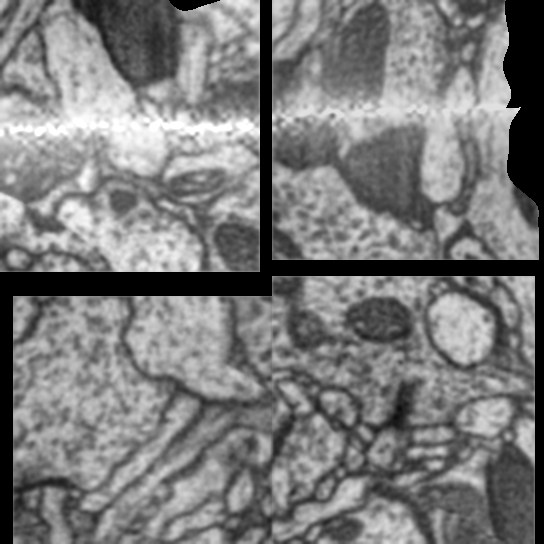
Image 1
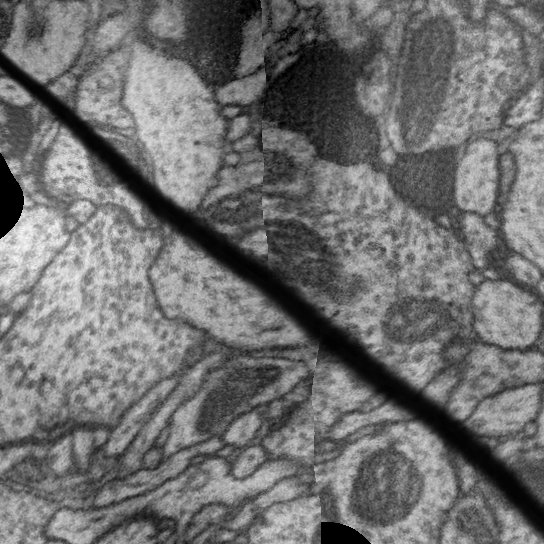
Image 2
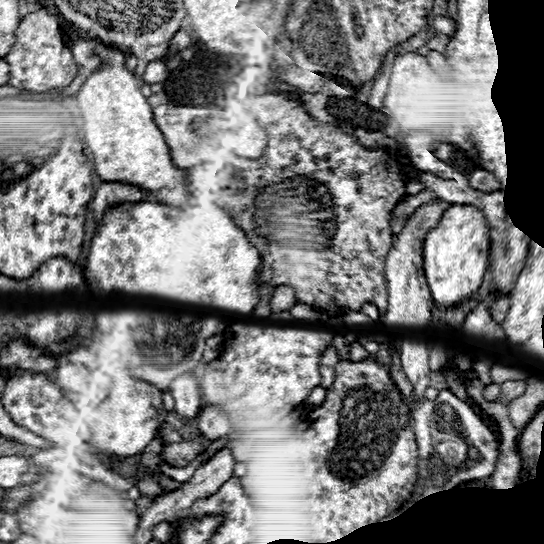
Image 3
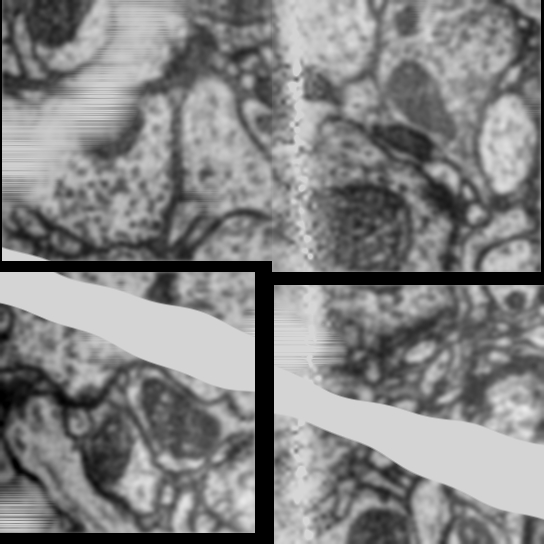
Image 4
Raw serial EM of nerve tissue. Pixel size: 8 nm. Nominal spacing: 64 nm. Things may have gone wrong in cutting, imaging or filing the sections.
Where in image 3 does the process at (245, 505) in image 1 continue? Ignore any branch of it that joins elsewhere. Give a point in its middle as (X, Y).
(186, 392)

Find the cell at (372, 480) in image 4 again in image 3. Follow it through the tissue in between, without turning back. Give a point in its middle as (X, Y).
(343, 349)

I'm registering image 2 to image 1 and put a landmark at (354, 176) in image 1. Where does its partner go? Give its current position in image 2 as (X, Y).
(398, 176)

